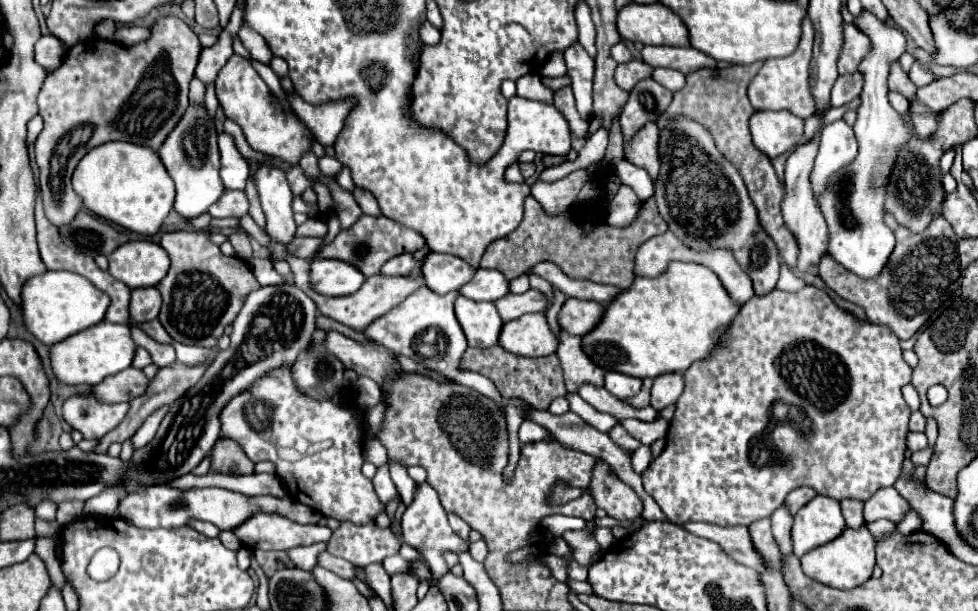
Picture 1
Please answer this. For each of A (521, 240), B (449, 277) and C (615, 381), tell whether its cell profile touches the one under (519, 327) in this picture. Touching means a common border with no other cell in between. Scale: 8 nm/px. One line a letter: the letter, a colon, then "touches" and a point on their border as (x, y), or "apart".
A: apart
B: apart
C: apart

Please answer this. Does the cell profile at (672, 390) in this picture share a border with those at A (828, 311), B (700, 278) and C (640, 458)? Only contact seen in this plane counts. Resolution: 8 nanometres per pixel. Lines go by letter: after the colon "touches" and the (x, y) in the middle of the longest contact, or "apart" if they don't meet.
A: touches (683, 388)
B: touches (668, 372)
C: apart

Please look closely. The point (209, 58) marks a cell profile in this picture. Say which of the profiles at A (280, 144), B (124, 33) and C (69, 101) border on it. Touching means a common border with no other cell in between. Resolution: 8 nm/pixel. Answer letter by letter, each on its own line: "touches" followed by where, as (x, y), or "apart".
A: touches (222, 67)
B: apart
C: touches (197, 60)

